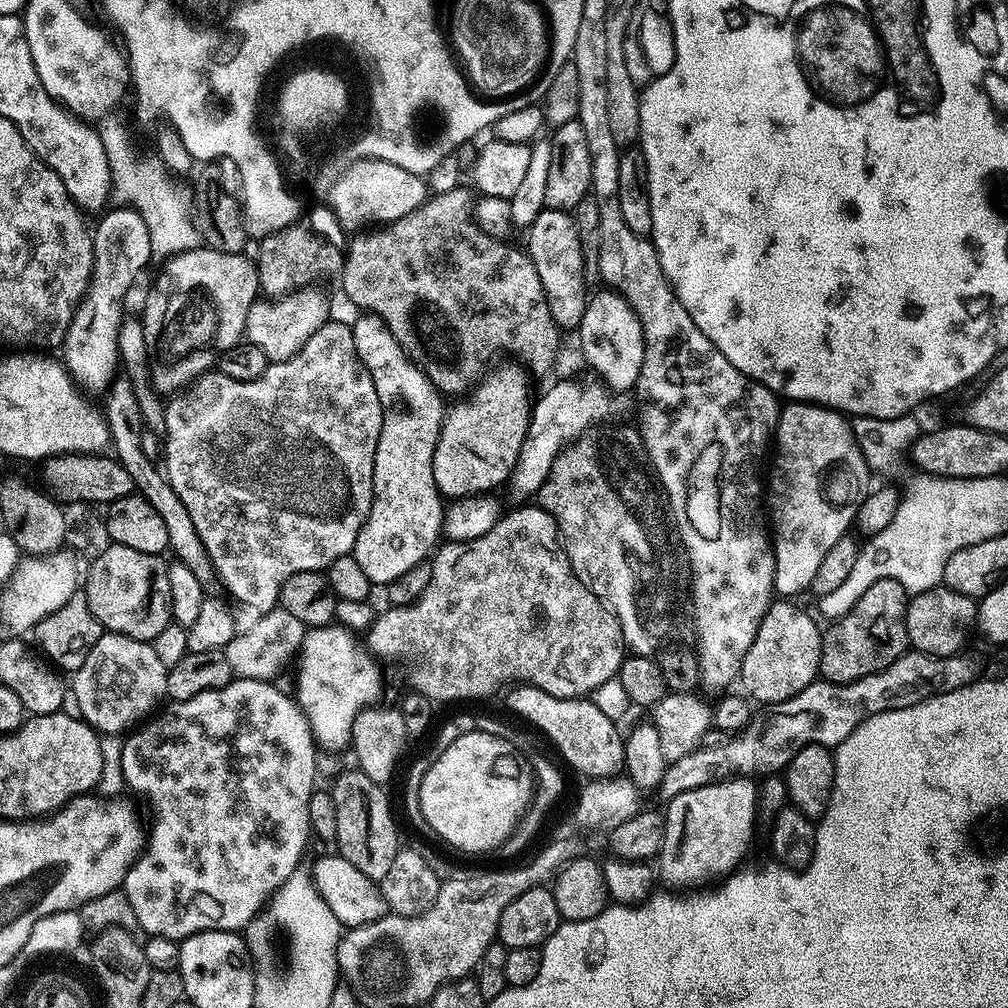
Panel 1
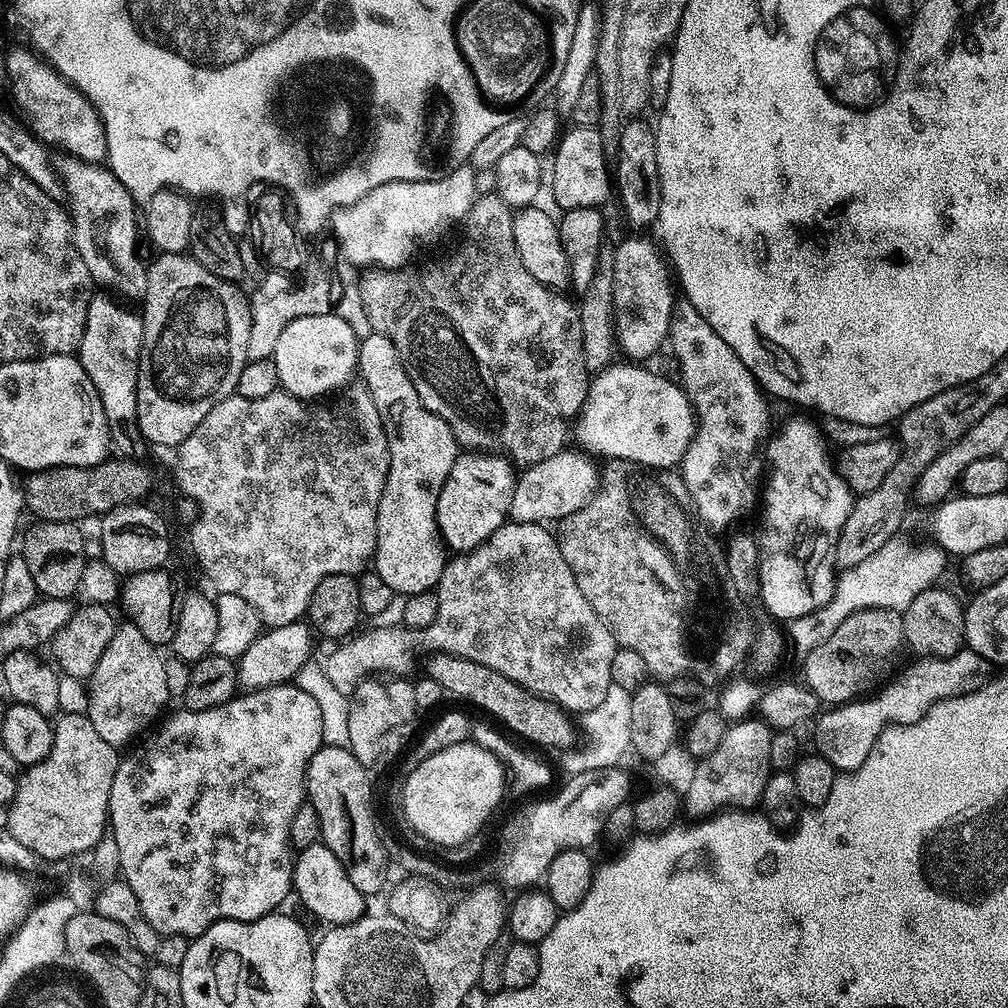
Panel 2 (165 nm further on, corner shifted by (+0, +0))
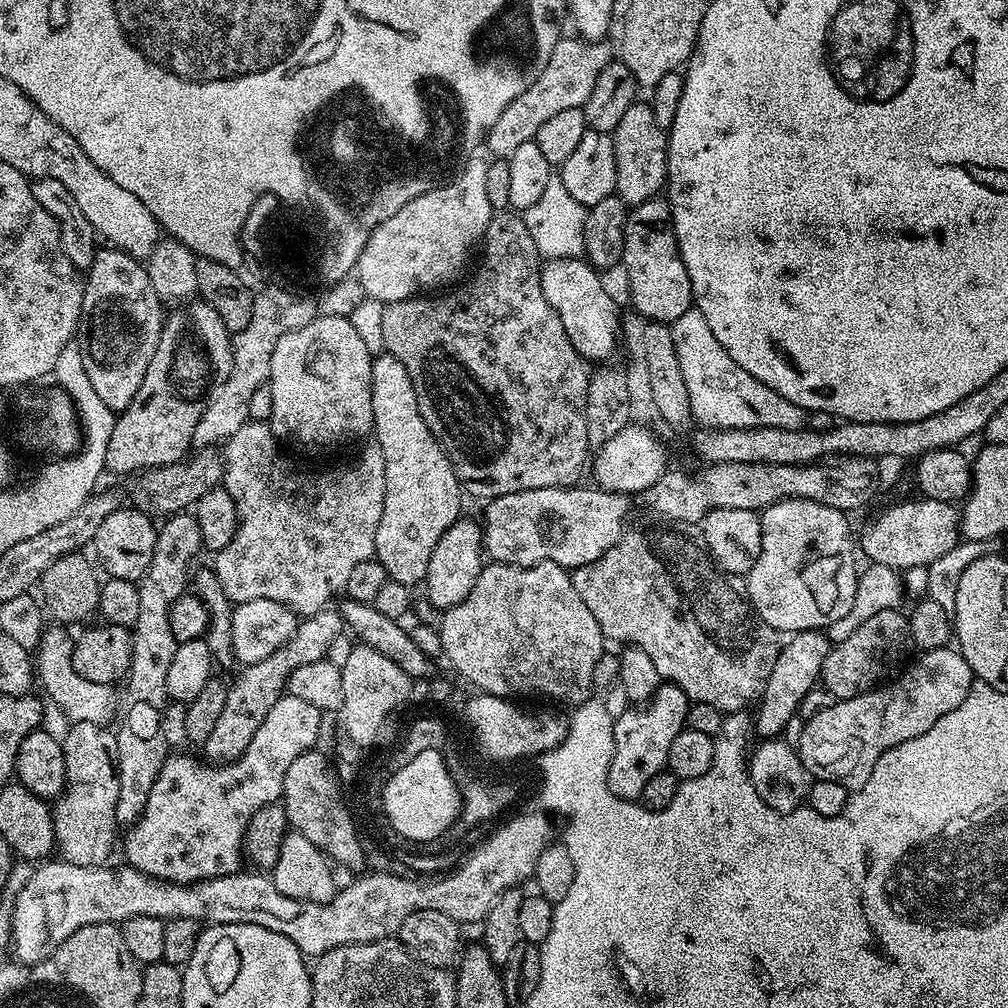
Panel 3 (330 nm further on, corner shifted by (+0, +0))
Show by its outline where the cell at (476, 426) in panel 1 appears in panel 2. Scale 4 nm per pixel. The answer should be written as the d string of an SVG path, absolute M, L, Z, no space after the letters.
M488 450L461 451L438 494L436 524L440 527L441 540L453 553L473 552L509 519L517 475L512 474L503 455L492 454Z

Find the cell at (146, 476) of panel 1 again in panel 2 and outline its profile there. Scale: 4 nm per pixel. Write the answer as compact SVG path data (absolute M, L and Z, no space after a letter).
M108 294L93 295L88 314L86 326L82 334L82 342L78 349L80 365L86 370L90 382L94 382L94 390L98 390L98 398L102 398L102 410L106 410L106 422L108 423L108 434L111 443L117 453L127 454L132 458L143 457L146 441L140 432L136 411L138 410L138 370L140 369L140 352L144 348L144 322L139 315L130 312L119 299Z

